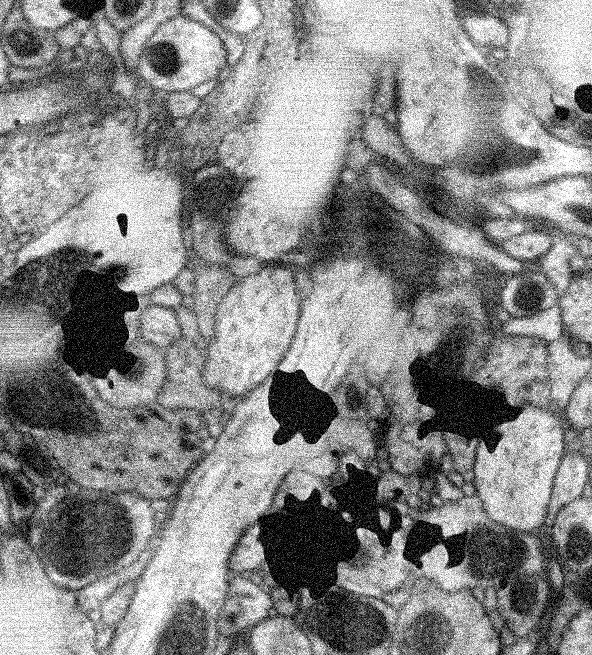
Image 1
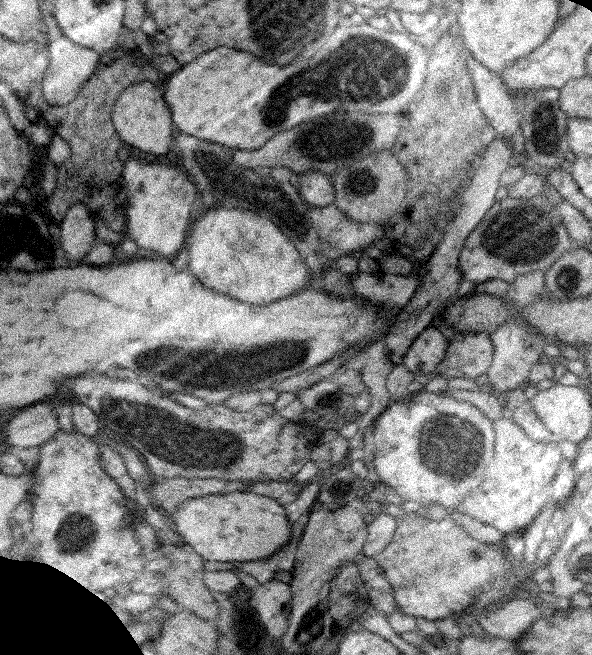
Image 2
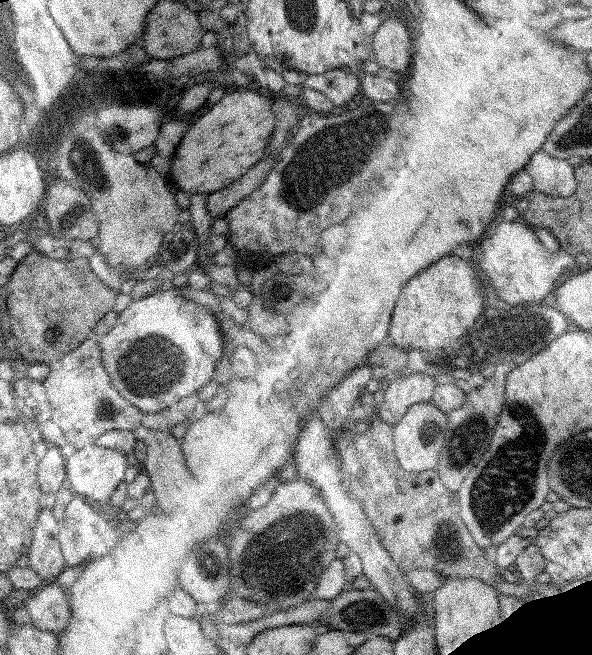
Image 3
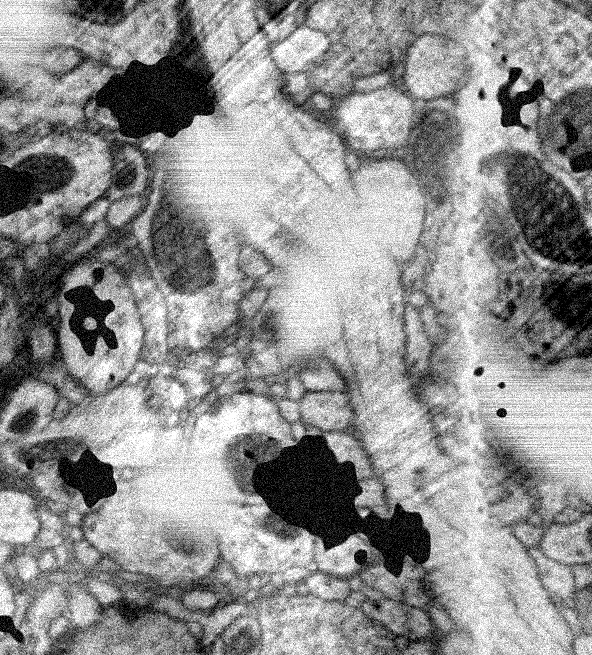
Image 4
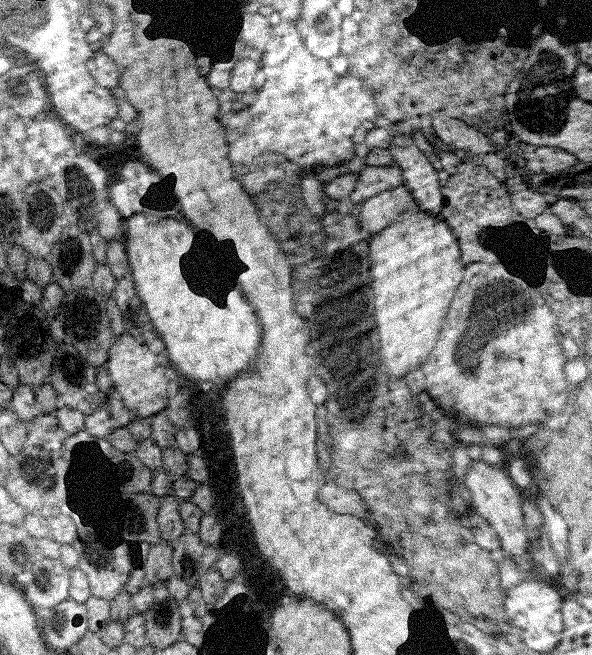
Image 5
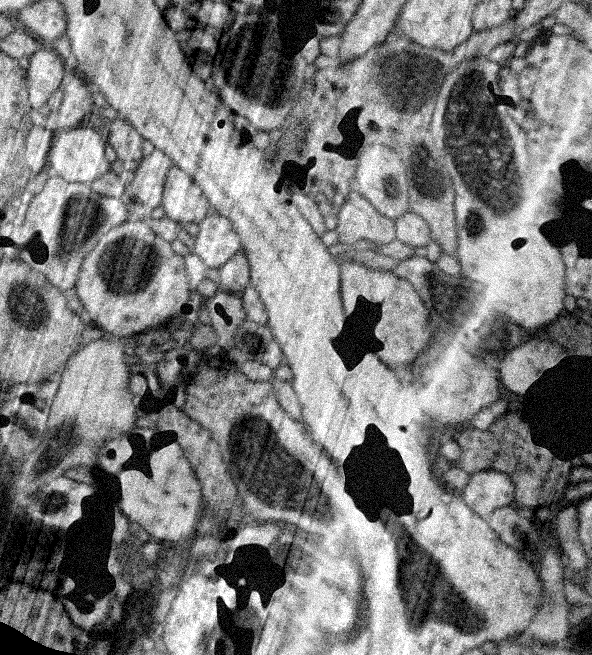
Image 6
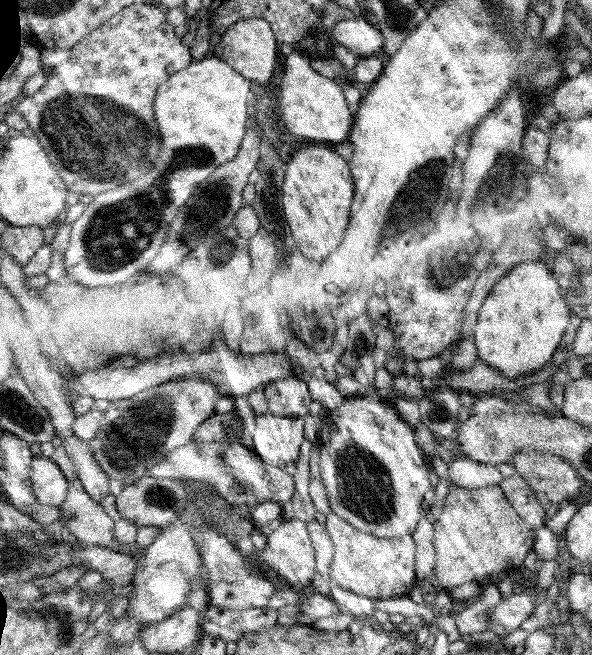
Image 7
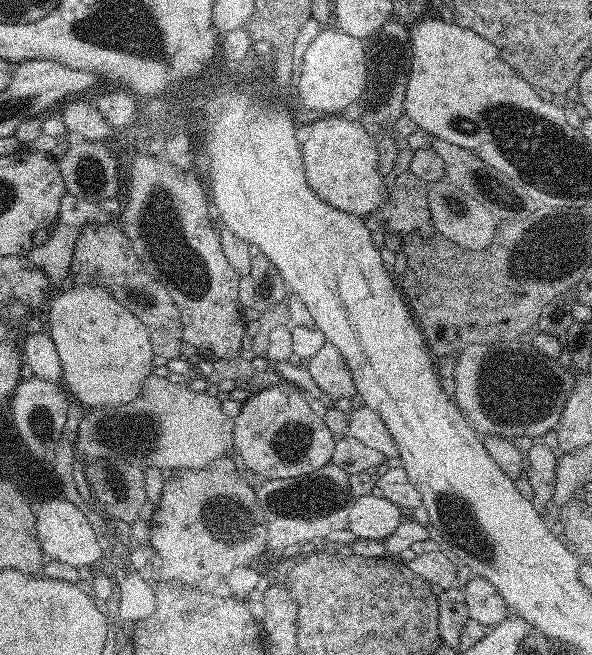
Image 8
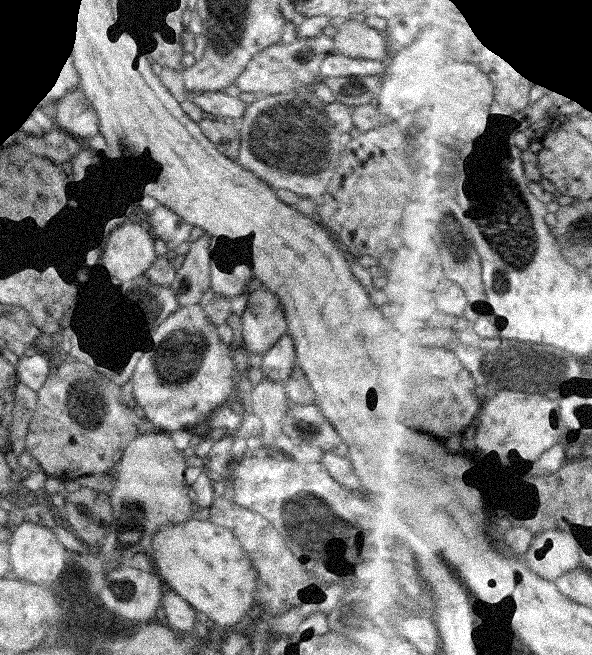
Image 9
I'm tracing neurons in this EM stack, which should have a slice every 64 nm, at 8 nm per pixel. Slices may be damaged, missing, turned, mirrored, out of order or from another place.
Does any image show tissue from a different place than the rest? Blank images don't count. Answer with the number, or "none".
5

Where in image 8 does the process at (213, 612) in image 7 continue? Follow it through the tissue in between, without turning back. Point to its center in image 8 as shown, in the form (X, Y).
(436, 568)

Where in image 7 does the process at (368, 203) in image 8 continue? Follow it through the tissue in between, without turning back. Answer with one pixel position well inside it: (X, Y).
(317, 194)

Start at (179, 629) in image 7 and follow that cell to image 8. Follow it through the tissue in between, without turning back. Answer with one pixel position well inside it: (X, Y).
(486, 604)

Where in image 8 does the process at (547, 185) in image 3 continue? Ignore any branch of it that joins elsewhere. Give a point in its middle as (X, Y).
(233, 9)

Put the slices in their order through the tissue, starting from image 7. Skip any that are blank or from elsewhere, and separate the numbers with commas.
7, 2, 3, 4, 6, 9, 8, 1

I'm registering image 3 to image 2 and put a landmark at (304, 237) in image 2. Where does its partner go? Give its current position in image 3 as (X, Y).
(422, 359)

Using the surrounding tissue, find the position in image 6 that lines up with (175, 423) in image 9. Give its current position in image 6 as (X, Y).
(126, 325)

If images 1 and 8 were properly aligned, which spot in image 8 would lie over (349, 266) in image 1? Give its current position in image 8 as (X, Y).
(259, 142)

